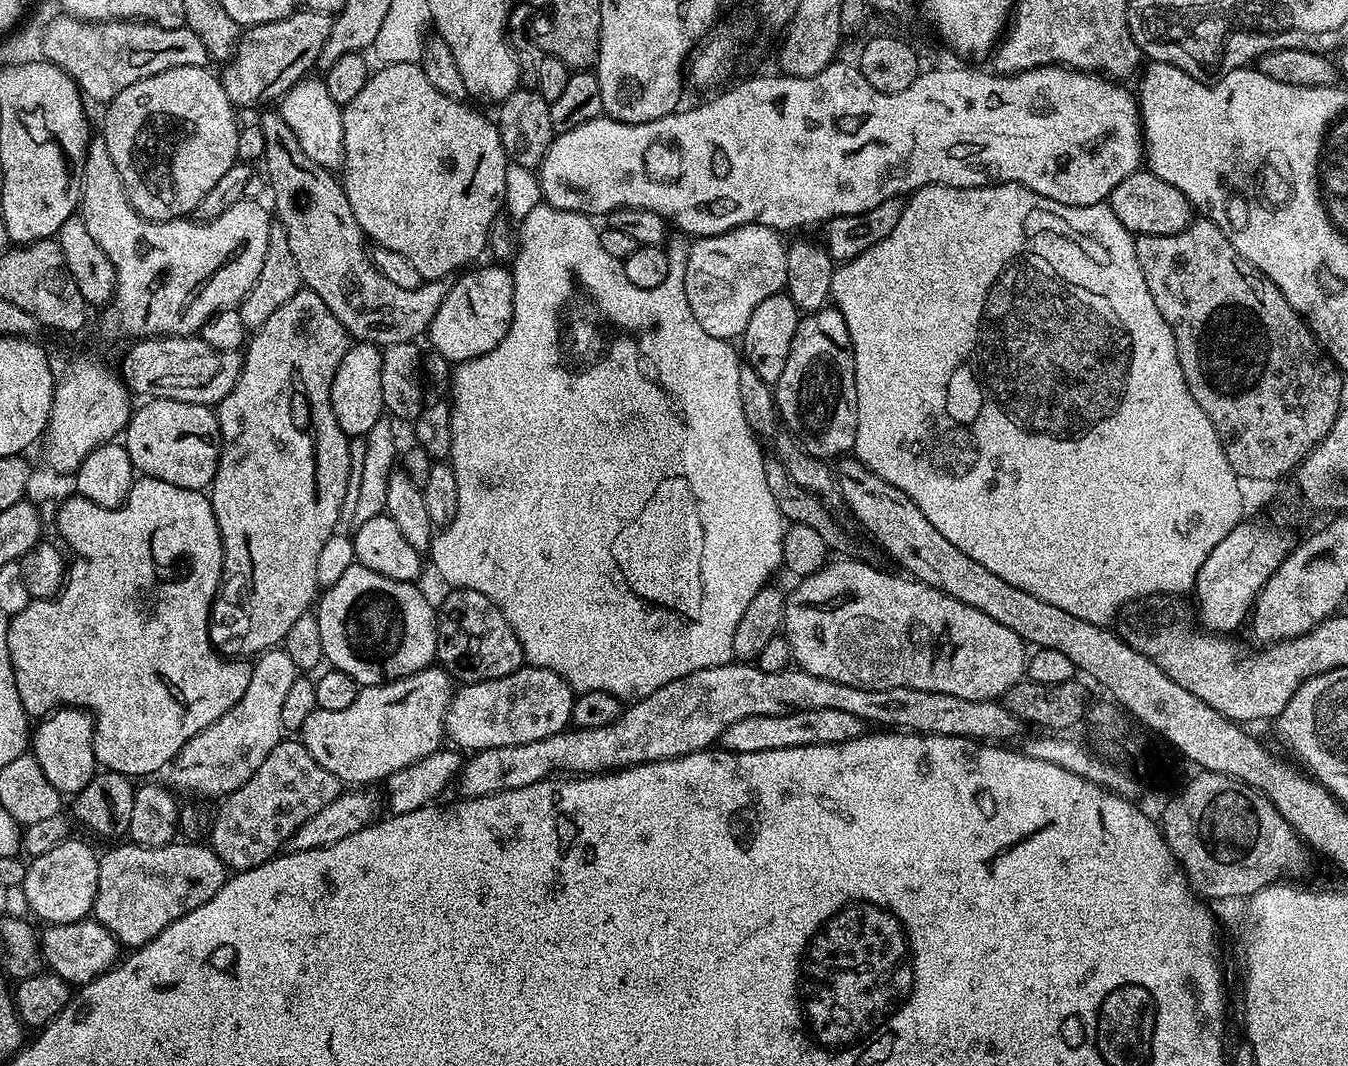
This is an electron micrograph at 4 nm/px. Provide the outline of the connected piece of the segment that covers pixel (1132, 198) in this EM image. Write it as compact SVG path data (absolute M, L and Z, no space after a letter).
M1137 170L1124 178L1111 192L1108 205L1128 232L1136 236L1178 234L1194 219L1194 209L1186 194L1147 170Z

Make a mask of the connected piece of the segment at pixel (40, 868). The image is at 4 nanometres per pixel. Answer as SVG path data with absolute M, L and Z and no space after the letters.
M69 838L54 846L54 850L46 850L46 854L31 857L27 866L22 893L37 921L44 920L45 925L69 924L92 916L94 898L98 894L100 856L90 845Z

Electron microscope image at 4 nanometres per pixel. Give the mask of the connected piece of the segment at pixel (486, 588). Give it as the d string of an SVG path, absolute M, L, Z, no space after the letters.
M537 202L537 204L536 204L536 205L534 205L534 206L533 206L533 208L532 208L532 209L530 209L530 210L529 210L529 212L528 212L528 213L526 213L526 214L525 214L525 216L524 216L524 221L522 221L522 222L521 222L521 224L520 224L520 228L519 228L519 227L518 227L518 247L517 247L517 250L516 250L516 254L515 254L515 257L514 257L514 259L513 259L513 260L512 260L512 261L511 261L511 264L510 264L510 271L511 271L511 273L512 273L512 281L513 281L513 282L514 282L514 310L513 310L513 311L512 311L512 321L511 321L511 322L510 322L510 326L509 326L509 327L508 327L508 333L507 333L507 334L506 334L506 338L502 338L502 342L498 342L498 346L494 346L494 350L490 350L490 351L489 351L489 352L487 352L487 353L486 353L486 354L482 354L482 355L481 355L481 356L479 356L479 357L478 357L478 358L470 358L470 359L469 359L469 360L466 360L466 361L463 361L463 362L460 362L460 363L457 363L457 364L456 364L456 365L455 365L455 368L454 368L454 371L453 371L453 372L452 372L452 373L451 373L451 376L450 376L450 385L451 385L451 384L452 384L452 400L451 400L451 399L450 399L450 407L451 407L451 409L452 409L452 414L453 414L453 417L454 417L454 419L453 419L453 420L452 420L452 421L451 421L451 422L450 422L450 430L451 430L451 431L452 431L452 454L451 454L451 457L450 457L450 463L451 463L451 465L452 465L452 469L453 469L453 470L454 470L454 478L455 478L455 479L456 479L456 481L457 481L457 482L458 482L458 510L457 510L457 511L456 511L456 513L455 513L455 514L454 514L454 518L453 518L453 519L452 519L452 520L451 520L451 522L449 522L449 524L445 524L445 525L443 525L443 527L441 527L441 528L440 528L440 529L439 529L439 531L437 531L437 532L436 532L436 533L435 533L435 535L433 535L433 538L432 538L432 546L431 546L431 549L430 549L430 557L431 557L431 556L432 556L432 564L433 564L433 566L434 566L434 567L436 567L436 572L437 572L437 574L438 574L438 575L440 575L440 576L441 576L441 578L442 578L442 579L444 579L444 580L445 580L445 582L446 582L446 583L448 583L448 584L449 584L449 585L448 585L448 586L447 586L447 587L448 587L448 588L449 588L449 589L452 589L452 590L455 590L455 589L457 589L457 588L465 588L465 589L466 589L466 590L478 590L478 591L480 591L480 592L481 592L481 593L482 593L482 594L486 594L486 598L490 598L490 602L494 602L494 603L495 603L495 604L500 604L500 603L501 603L501 602L505 602L505 601L504 601L504 600L520 600L520 624L519 624L519 620L518 620L518 631L517 631L517 634L516 634L516 637L517 637L517 638L518 638L518 642L519 642L519 643L520 643L520 645L521 645L521 646L522 646L522 650L523 650L523 651L524 651L524 658L525 658L525 661L527 661L527 663L528 663L528 664L529 664L529 665L531 665L531 667L534 667L534 668L545 668L545 669L546 669L546 670L554 670L554 674L558 674L558 675L559 675L559 676L561 676L561 677L562 677L562 679L564 679L564 681L565 681L565 682L566 682L566 683L568 683L568 685L570 685L570 686L571 686L571 687L572 687L572 691L573 691L573 693L576 693L576 694L579 694L579 693L581 693L581 692L589 692L589 691L590 691L590 690L602 690L602 691L603 691L603 692L605 692L605 693L606 693L606 694L614 694L614 695L615 695L615 696L617 696L617 697L618 697L618 698L619 698L619 700L620 700L620 701L622 701L622 702L635 702L635 701L637 701L637 700L641 700L641 699L642 699L642 698L646 698L646 697L647 697L647 696L648 696L648 693L649 693L649 692L653 692L653 691L654 691L654 690L658 690L658 689L659 689L659 688L661 688L661 687L662 687L662 686L666 686L666 682L674 682L674 681L675 681L675 680L677 680L677 679L678 679L678 678L686 678L686 674L694 674L694 670L706 670L706 669L707 669L707 668L709 668L709 667L710 667L710 666L722 666L722 665L723 665L723 664L730 664L730 663L733 663L733 660L734 660L734 657L733 657L733 655L732 655L732 647L733 647L733 646L734 646L734 630L738 630L738 621L739 621L739 620L740 620L740 619L742 619L742 614L746 614L746 606L750 606L750 602L754 602L754 594L758 594L758 590L762 590L762 589L763 589L763 588L764 588L764 587L766 587L766 585L767 585L767 584L768 584L768 583L769 583L769 581L771 581L771 580L768 580L768 579L770 579L770 578L771 578L771 576L772 576L772 571L774 571L774 570L775 570L775 568L776 568L776 567L777 567L777 568L778 568L778 569L779 569L779 568L780 568L780 567L781 567L781 564L782 564L782 557L781 557L781 555L780 555L780 542L781 542L781 537L780 537L780 536L779 536L779 535L778 535L778 528L777 528L777 532L776 532L776 520L777 520L777 521L778 521L778 513L777 513L777 511L776 511L776 503L775 503L775 502L774 502L774 494L770 494L770 486L766 486L766 474L765 474L765 473L764 473L764 461L765 461L765 457L764 457L764 456L763 456L763 455L761 455L761 456L760 456L760 444L761 444L761 441L760 441L760 440L759 440L759 439L758 439L758 437L757 437L757 435L756 435L756 433L754 433L754 432L752 432L752 431L751 431L751 430L750 430L750 426L746 426L746 414L742 414L742 398L738 398L738 370L739 370L739 369L740 369L740 366L741 366L741 363L742 363L742 360L741 360L741 357L740 357L740 356L739 356L739 355L738 355L738 352L737 352L737 349L736 349L736 352L735 352L735 350L734 350L734 349L732 349L732 347L733 347L733 345L732 345L732 344L731 344L731 343L729 343L729 341L727 341L727 340L719 340L719 339L718 339L718 338L714 338L714 334L706 334L706 330L702 330L702 326L698 326L698 318L694 318L694 310L690 310L690 302L689 302L689 301L688 301L688 299L687 299L687 298L686 298L686 290L685 290L685 289L684 289L684 266L683 266L683 263L681 263L681 261L680 261L680 260L679 260L679 259L678 259L678 260L677 260L677 261L676 261L676 258L672 258L672 259L669 259L669 261L668 261L668 273L667 273L667 274L666 274L666 279L665 279L665 280L663 280L663 282L662 282L662 283L661 283L661 284L660 284L660 285L659 285L659 286L654 286L654 290L642 290L642 289L641 289L641 288L639 288L639 287L638 287L638 286L634 286L634 282L630 282L630 278L626 278L626 274L625 274L625 273L624 273L624 265L623 265L623 263L622 263L622 262L621 262L621 261L620 261L620 260L619 260L619 259L618 259L618 258L610 258L610 254L606 254L606 250L602 250L602 242L601 242L601 241L600 241L600 228L599 228L599 227L598 227L598 224L597 224L597 221L596 221L596 220L595 220L595 219L593 219L593 217L590 217L590 216L585 216L585 215L584 215L584 213L583 213L583 212L571 212L571 211L570 211L570 210L558 210L558 209L557 209L557 208L555 208L555 207L554 207L554 206L550 206L550 205L549 205L549 204L546 204L546 203L543 203L543 202Z

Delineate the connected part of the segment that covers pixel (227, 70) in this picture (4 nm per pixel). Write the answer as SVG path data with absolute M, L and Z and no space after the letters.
M297 10L292 13L292 15L287 16L286 18L282 18L278 22L270 22L269 24L253 24L251 27L247 29L241 35L240 41L236 43L236 52L232 55L232 59L227 61L223 65L224 72L222 71L222 83L224 89L226 90L226 94L230 98L230 102L240 110L243 108L256 108L259 104L266 104L262 106L268 106L268 104L273 100L273 102L279 101L291 88L296 85L301 78L311 70L312 67L317 67L318 61L320 59L320 55L322 54L322 46L326 46L326 42L330 38L330 34L332 33L332 22L333 17L327 16L326 14L322 14L321 12L309 12L307 10Z

